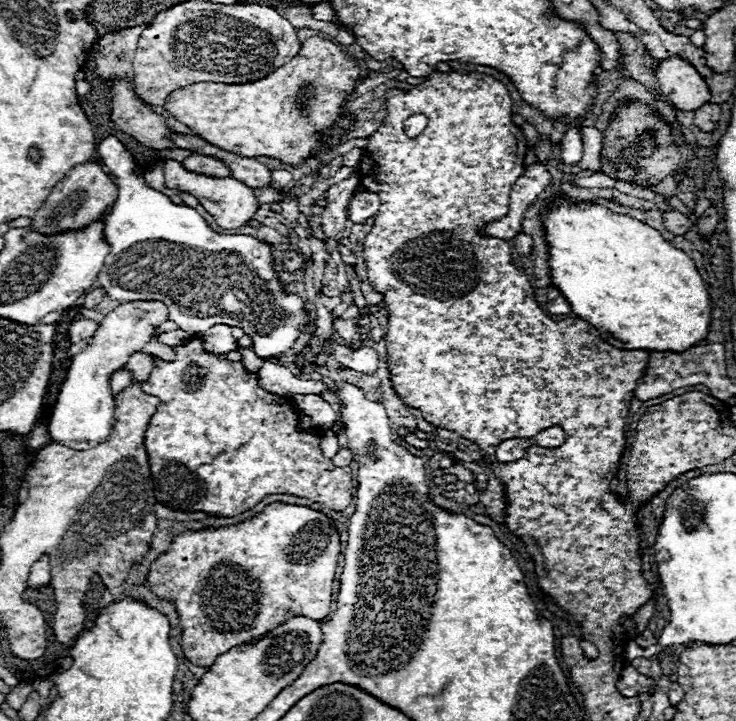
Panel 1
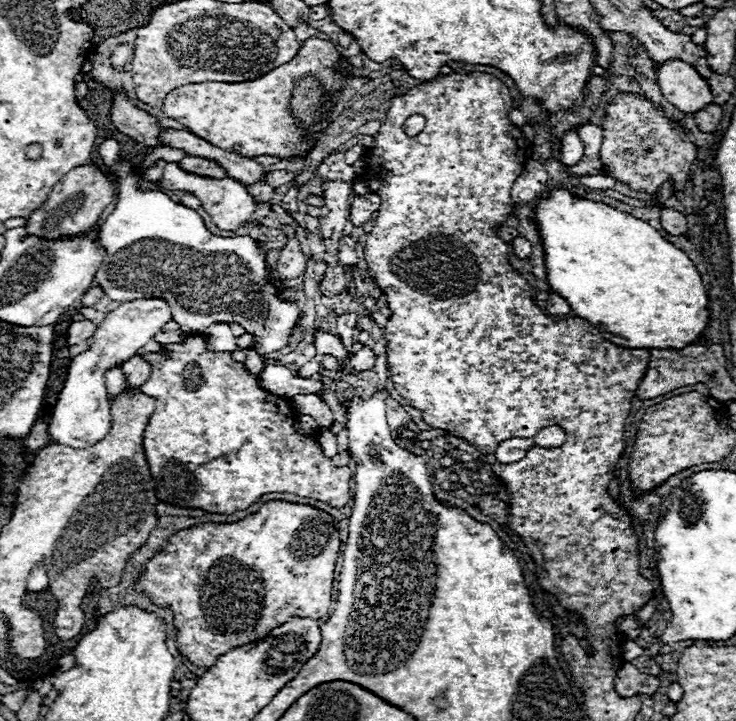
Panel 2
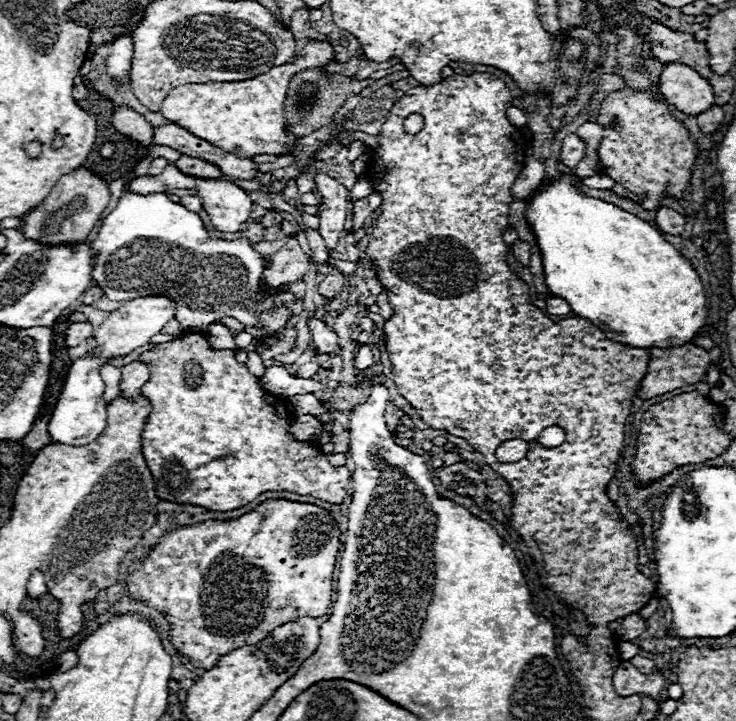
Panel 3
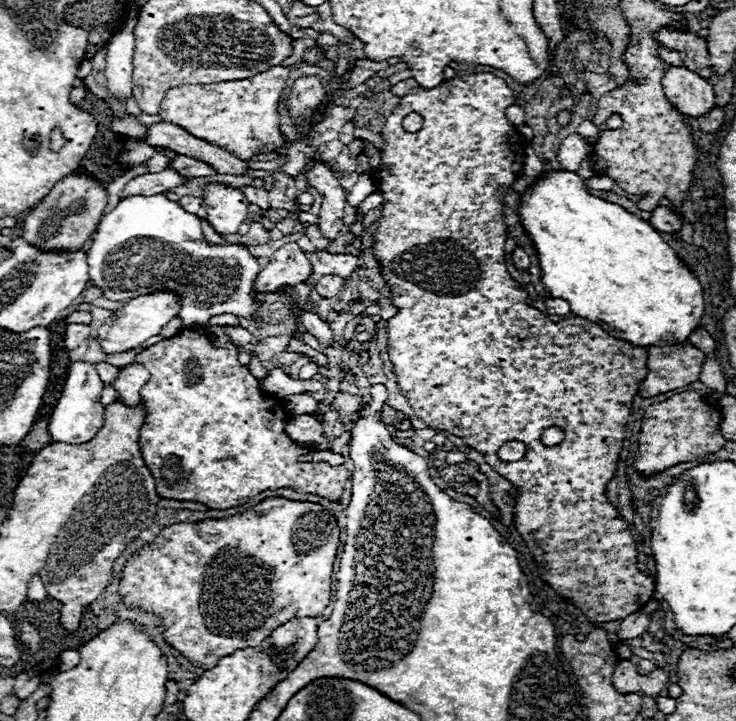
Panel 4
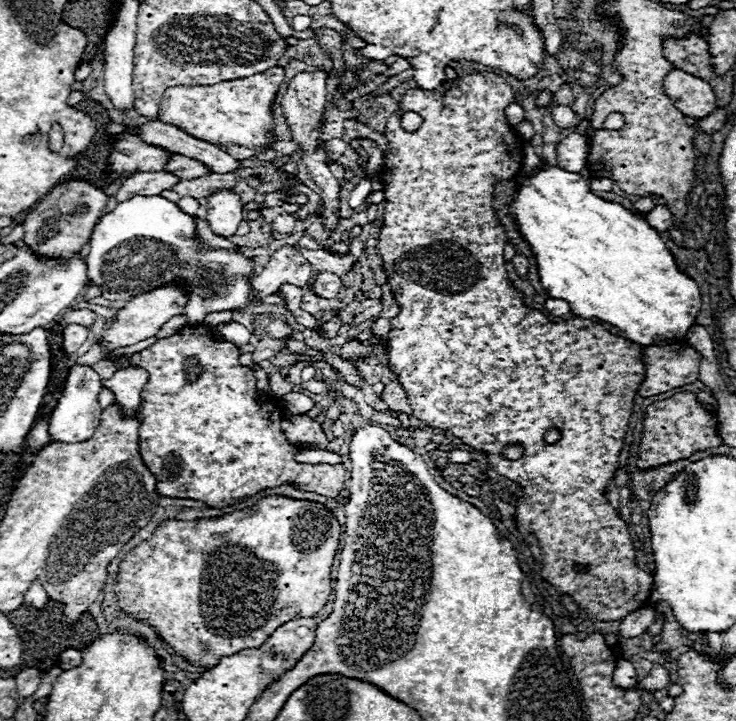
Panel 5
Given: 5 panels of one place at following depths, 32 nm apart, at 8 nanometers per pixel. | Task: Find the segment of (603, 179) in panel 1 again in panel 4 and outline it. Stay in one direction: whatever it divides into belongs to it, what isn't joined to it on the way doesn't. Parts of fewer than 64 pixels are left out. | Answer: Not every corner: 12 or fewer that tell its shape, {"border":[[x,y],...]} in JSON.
{"border":[[608,176],[585,180],[589,189],[610,191],[615,182]]}

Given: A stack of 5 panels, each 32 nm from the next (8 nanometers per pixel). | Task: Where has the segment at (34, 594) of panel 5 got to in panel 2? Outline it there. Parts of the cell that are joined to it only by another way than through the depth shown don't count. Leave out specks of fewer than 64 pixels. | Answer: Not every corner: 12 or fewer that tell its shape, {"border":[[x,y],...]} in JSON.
{"border":[[40,564],[28,578],[28,592],[40,594],[48,586],[46,568]]}

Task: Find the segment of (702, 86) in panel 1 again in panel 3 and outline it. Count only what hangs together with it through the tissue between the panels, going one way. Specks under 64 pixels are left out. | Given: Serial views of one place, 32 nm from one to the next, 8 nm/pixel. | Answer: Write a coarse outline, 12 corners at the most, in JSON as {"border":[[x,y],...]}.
{"border":[[668,64],[660,90],[684,114],[714,106],[712,86],[686,64]]}

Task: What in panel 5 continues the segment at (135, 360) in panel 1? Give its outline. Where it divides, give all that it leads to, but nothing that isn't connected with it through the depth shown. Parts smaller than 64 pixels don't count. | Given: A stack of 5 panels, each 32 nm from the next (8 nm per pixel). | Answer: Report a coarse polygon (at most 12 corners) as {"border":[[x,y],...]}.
{"border":[[116,370],[102,388],[110,388],[124,418],[142,402],[148,372]]}

